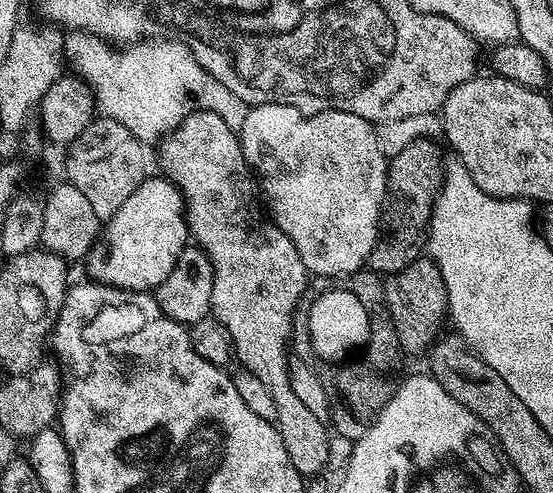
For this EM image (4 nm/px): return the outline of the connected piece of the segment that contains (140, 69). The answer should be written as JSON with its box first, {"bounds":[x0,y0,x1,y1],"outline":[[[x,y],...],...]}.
{"bounds":[63,30,250,144],"outline":[[[72,30],[64,36],[63,54],[65,67],[94,89],[97,111],[107,119],[124,124],[144,144],[163,139],[192,112],[220,114],[230,128],[240,130],[250,109],[222,82],[212,78],[197,62],[190,48],[176,38],[152,38],[118,49],[99,36]]]}

